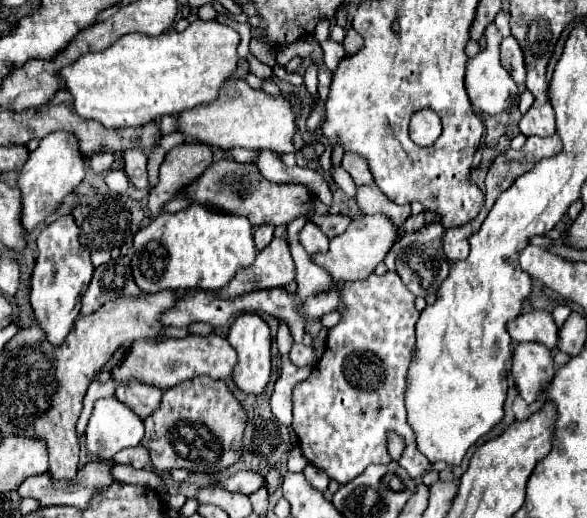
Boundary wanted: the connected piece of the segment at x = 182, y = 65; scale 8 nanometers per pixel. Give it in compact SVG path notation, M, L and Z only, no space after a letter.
M195 20L183 32L163 32L159 36L127 34L101 52L81 56L71 66L57 72L65 90L73 96L73 108L81 118L95 120L105 128L139 128L167 114L181 114L195 106L217 100L221 86L237 74L239 68L239 34L217 20Z

